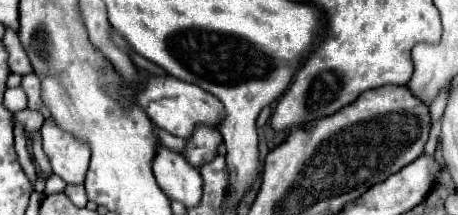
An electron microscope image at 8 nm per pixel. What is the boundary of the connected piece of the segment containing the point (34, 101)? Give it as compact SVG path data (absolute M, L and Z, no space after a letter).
M34 73L22 77L20 87L24 89L24 93L26 93L26 97L28 97L28 109L38 109L38 111L42 111L44 117L50 117L48 109L44 107L42 99L40 99L40 81L38 81L38 77L36 77Z

